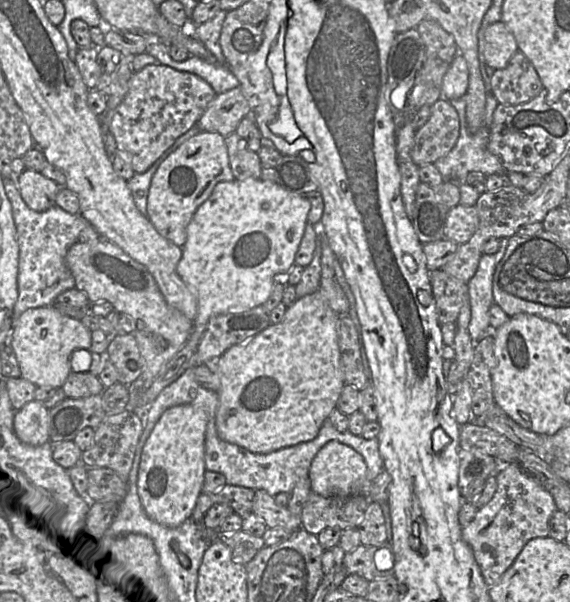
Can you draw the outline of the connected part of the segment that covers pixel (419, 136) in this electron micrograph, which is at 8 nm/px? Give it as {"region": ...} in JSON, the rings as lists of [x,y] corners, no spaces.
{"region":[[[445,99],[431,105],[428,121],[416,131],[413,161],[418,165],[436,162],[446,156],[455,146],[460,132],[457,110]]]}

